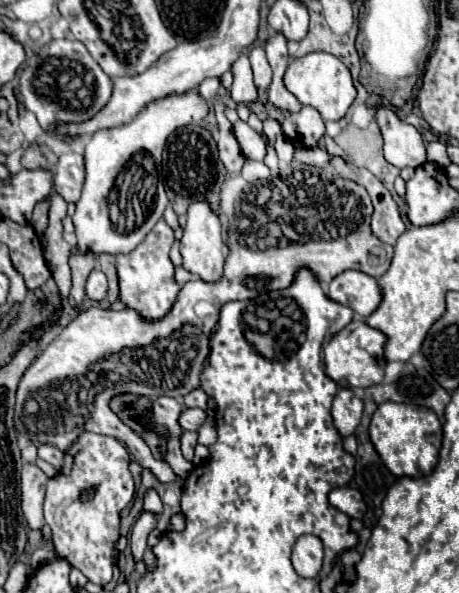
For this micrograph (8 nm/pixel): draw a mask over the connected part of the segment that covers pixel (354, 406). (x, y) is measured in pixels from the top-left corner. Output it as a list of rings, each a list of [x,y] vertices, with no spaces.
[[[340,388],[332,404],[334,428],[342,438],[354,434],[362,418],[362,400],[358,400],[350,388]]]

